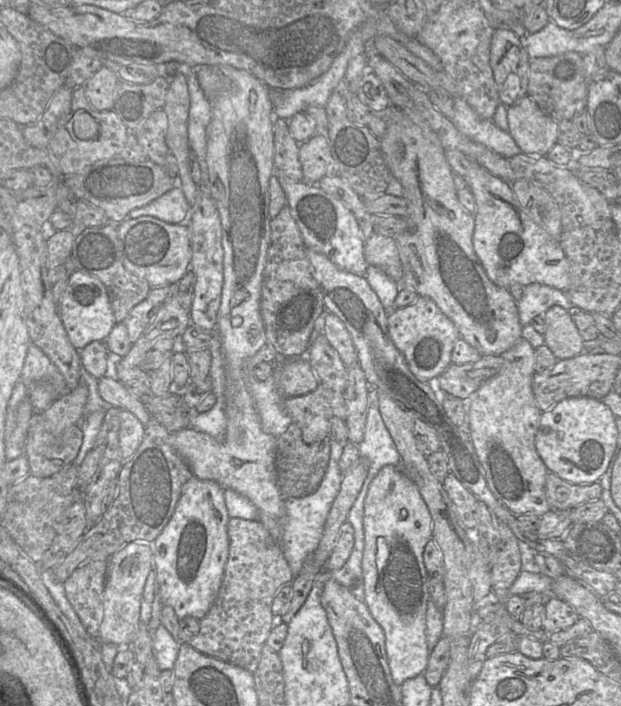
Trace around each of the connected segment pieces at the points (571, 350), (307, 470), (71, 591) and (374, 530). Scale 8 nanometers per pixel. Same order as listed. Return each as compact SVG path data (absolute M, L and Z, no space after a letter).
M551 306L544 314L546 331L545 345L557 360L569 359L587 350L577 326L568 310L561 306Z
M332 417L330 425L330 438L325 438L312 444L304 442L302 431L295 422L292 422L288 429L277 438L277 485L284 500L305 497L316 492L328 468L331 454L331 440L334 439L343 444L343 446L348 442L348 429L344 420Z
M94 561L77 568L64 582L66 598L87 633L98 639L103 620L103 593L108 561Z
M384 466L371 481L364 499L363 529L364 603L384 631L391 676L394 683L401 686L405 680L423 674L428 664L430 652L426 639L426 613L430 594L423 551L433 536L431 515L419 489L399 466Z

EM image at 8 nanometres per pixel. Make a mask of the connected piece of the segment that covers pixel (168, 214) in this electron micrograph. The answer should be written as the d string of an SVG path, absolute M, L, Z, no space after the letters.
M174 187L149 204L130 211L127 219L152 216L170 224L190 225L191 209L183 191L179 187Z

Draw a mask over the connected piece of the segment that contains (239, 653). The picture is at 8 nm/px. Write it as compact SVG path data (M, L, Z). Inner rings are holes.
M230 518L227 525L229 554L218 596L208 613L200 621L199 632L188 642L197 651L242 667L254 673L273 626L277 622L271 611L272 601L278 590L290 585L294 579L291 568L283 554L281 545L259 520Z

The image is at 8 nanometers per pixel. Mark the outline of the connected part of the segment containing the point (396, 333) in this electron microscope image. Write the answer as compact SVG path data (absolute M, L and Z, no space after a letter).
M417 297L410 305L388 313L388 335L404 356L413 375L421 382L433 383L451 364L455 342L461 338L455 324L428 297Z

